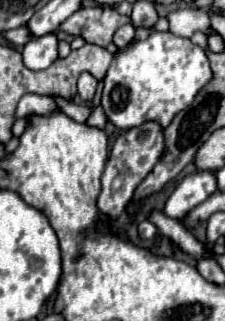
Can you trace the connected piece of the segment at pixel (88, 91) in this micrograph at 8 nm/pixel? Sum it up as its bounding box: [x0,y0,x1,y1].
[77,72,97,102]

